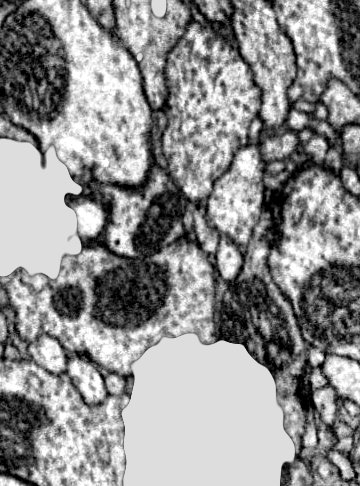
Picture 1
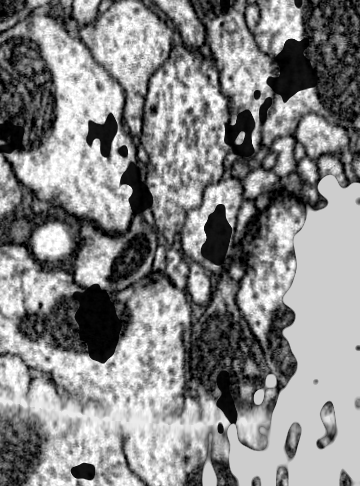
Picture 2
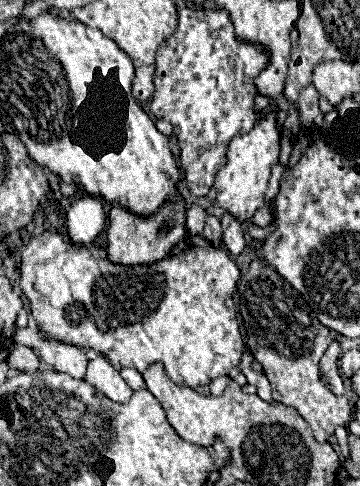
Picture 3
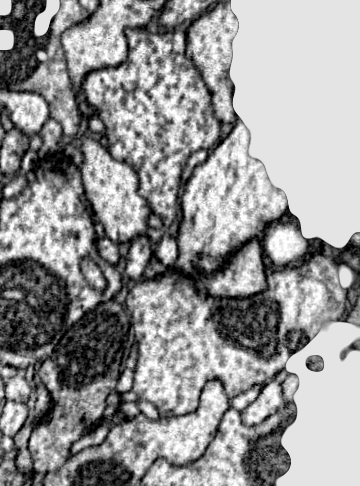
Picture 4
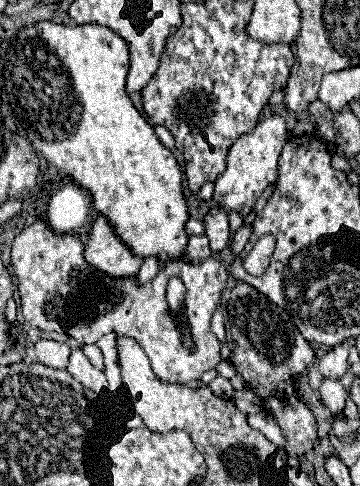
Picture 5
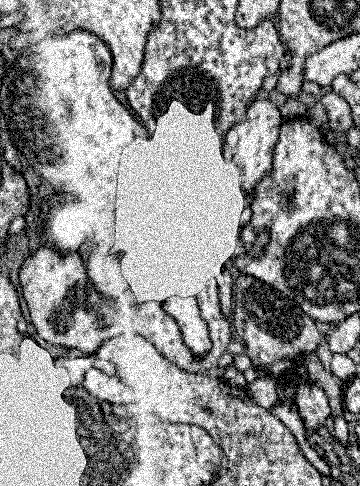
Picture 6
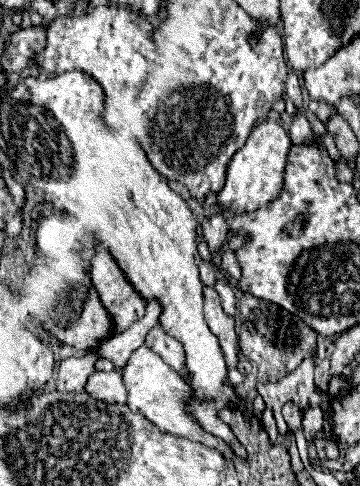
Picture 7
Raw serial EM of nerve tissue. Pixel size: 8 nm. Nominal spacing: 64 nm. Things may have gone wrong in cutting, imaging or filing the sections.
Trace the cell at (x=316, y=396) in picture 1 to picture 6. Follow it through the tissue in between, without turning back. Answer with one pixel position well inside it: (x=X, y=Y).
(x=347, y=334)

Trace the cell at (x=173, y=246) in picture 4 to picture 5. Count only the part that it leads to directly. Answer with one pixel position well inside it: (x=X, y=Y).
(x=193, y=227)

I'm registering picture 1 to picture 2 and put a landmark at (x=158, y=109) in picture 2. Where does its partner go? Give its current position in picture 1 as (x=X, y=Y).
(x=177, y=79)

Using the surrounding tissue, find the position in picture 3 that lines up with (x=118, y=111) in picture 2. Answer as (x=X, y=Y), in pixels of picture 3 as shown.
(x=131, y=85)

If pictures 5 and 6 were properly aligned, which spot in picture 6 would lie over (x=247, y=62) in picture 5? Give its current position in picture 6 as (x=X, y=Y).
(x=233, y=52)

